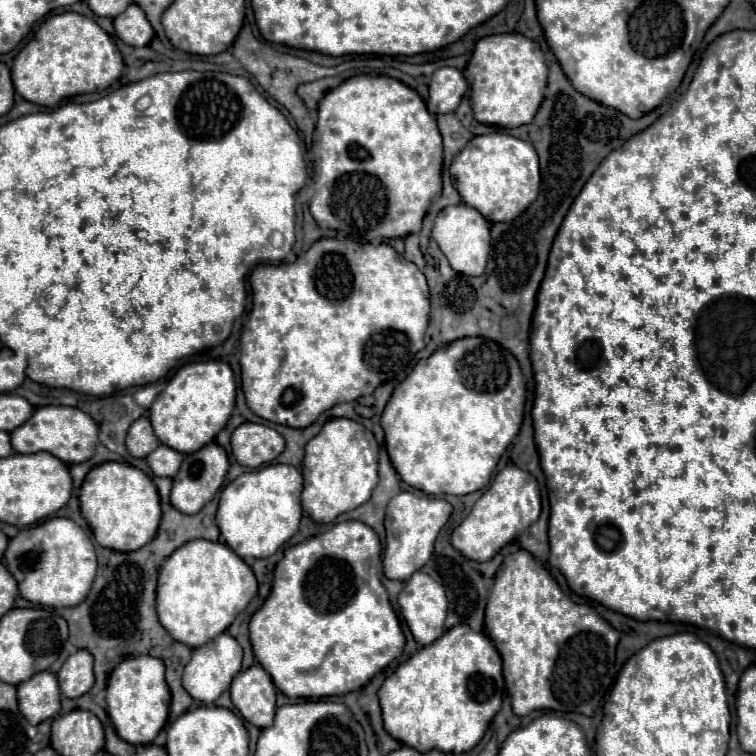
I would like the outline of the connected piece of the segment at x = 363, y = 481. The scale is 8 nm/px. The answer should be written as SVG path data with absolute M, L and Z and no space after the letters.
M330 419L322 431L306 443L302 475L302 509L318 523L332 523L340 513L352 511L370 499L378 485L378 447L370 441L370 435L366 435L364 425L352 419Z

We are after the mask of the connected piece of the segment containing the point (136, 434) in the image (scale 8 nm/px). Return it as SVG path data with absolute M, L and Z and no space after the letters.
M146 417L136 419L126 435L126 447L128 453L134 457L146 457L150 451L154 451L154 447L158 447L160 441L152 431L152 425Z

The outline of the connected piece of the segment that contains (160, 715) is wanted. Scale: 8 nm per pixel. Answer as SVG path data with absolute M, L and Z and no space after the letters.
M132 655L122 659L108 675L106 683L106 703L112 725L116 727L120 739L132 745L146 745L160 733L168 719L170 689L164 679L164 663L152 655Z

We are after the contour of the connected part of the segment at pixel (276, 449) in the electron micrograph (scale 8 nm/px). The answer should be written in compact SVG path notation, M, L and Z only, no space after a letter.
M242 423L232 433L232 453L244 467L262 467L284 451L284 437L262 423Z

